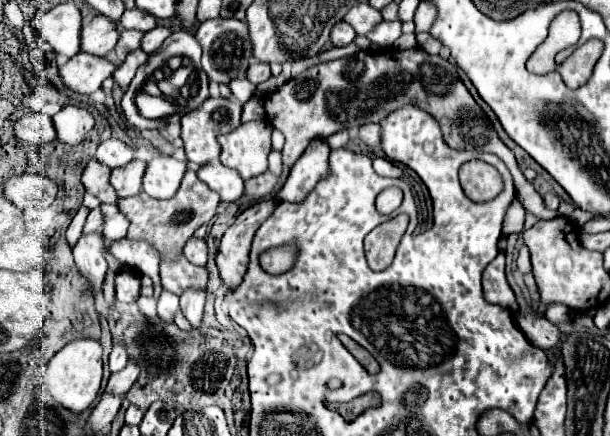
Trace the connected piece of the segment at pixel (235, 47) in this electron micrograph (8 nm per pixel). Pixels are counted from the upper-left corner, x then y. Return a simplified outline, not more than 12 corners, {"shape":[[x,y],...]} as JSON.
{"shape":[[234,18],[200,24],[202,70],[228,84],[252,56],[248,24]]}

